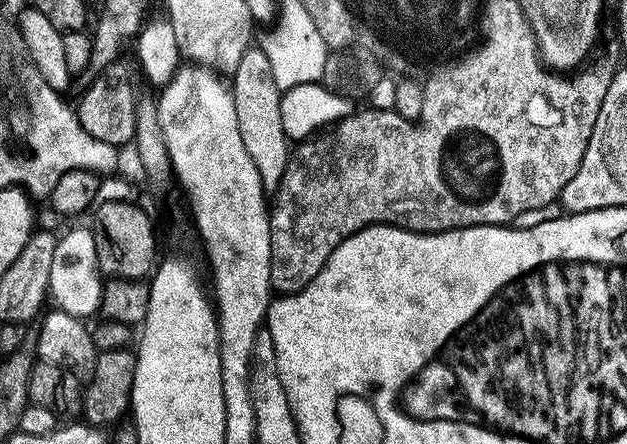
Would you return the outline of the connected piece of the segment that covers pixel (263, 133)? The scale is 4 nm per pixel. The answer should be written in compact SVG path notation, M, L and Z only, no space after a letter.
M251 47L246 51L243 63L239 63L239 67L231 75L231 88L235 99L235 111L239 115L239 131L243 131L243 143L263 179L266 194L276 194L289 166L291 142L287 131L283 131L283 90L275 83L271 59L267 59L264 48Z

